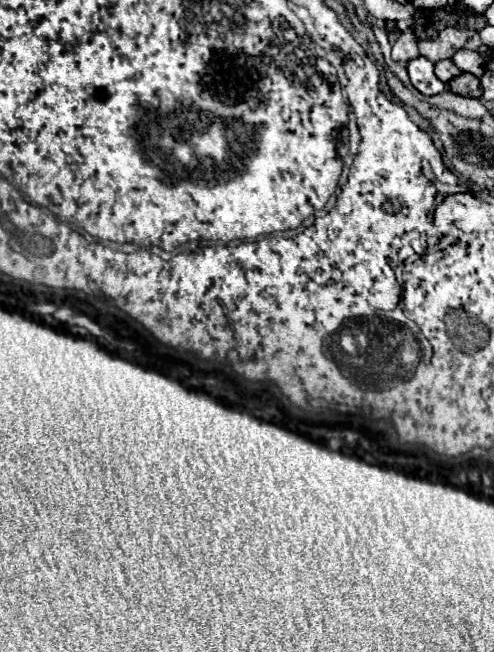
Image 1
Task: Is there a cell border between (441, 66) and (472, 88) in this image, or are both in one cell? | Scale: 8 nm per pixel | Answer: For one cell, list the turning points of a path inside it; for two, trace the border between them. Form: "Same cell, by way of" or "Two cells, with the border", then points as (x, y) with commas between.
Two cells, with the border (447, 84), (450, 81), (452, 81), (452, 79), (458, 77), (458, 75), (461, 75), (463, 72)

